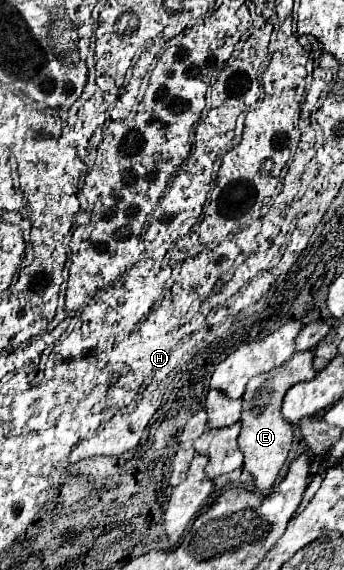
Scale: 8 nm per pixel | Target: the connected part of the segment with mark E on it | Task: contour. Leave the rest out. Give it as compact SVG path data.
M299 351L295 353L285 365L279 365L277 369L271 369L269 373L257 375L247 383L247 391L243 395L243 413L241 413L241 435L239 435L239 447L245 453L245 469L255 477L255 485L259 493L269 493L275 485L281 467L287 461L291 443L293 443L293 429L291 423L285 421L281 415L281 403L289 387L293 387L299 381L313 379L317 371L313 369L313 351Z

